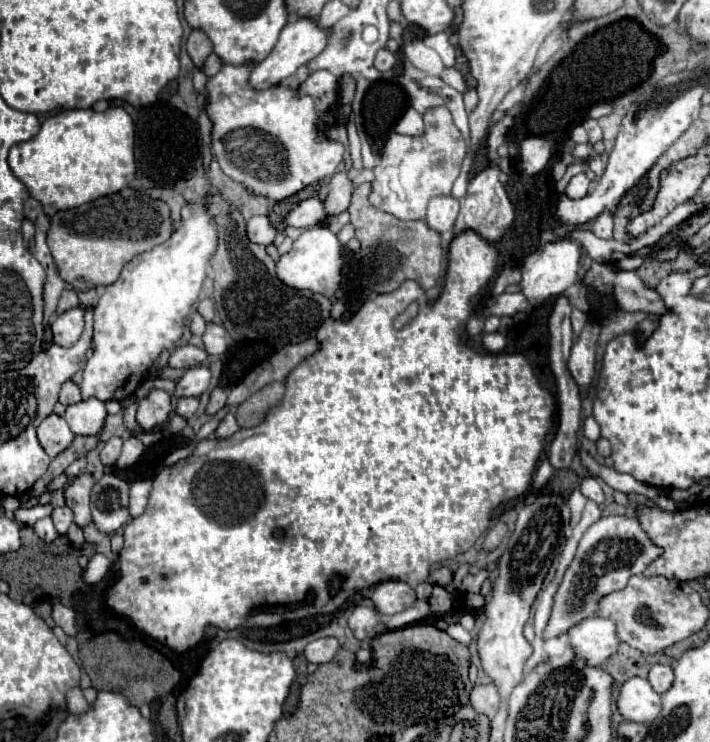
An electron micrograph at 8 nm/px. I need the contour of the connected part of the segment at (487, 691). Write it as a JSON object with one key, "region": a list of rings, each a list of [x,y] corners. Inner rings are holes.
{"region":[[[476,685],[470,693],[470,703],[478,713],[494,717],[500,709],[500,693],[496,693],[496,685]]]}

